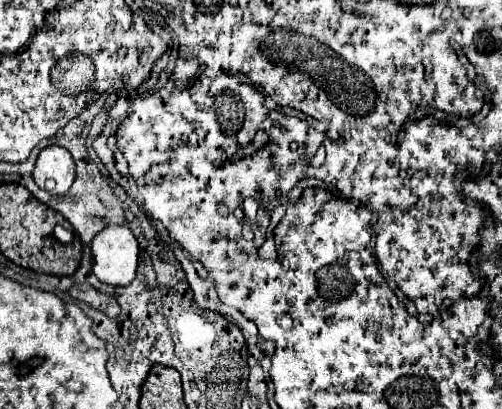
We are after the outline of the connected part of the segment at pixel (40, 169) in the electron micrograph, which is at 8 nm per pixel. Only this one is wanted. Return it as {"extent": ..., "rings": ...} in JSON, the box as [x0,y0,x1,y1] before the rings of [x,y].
{"extent":[33,146,75,194],"rings":[[[47,146],[45,150],[41,150],[35,162],[33,178],[39,188],[45,188],[45,180],[53,178],[57,182],[53,194],[67,194],[67,190],[75,180],[75,162],[65,148]]]}

